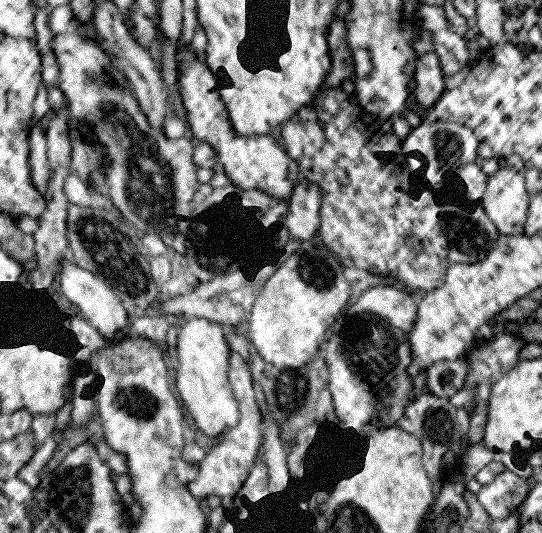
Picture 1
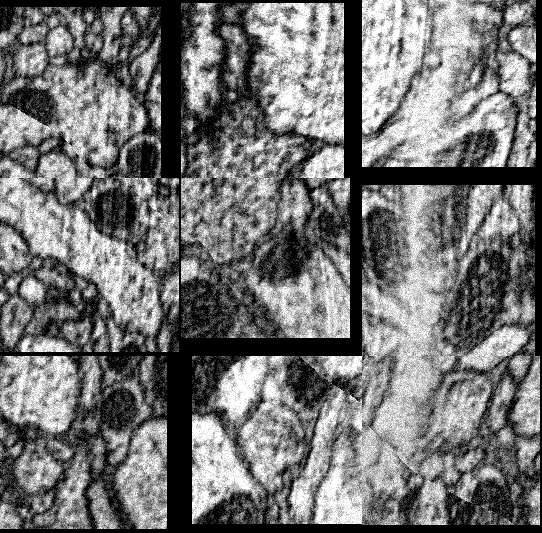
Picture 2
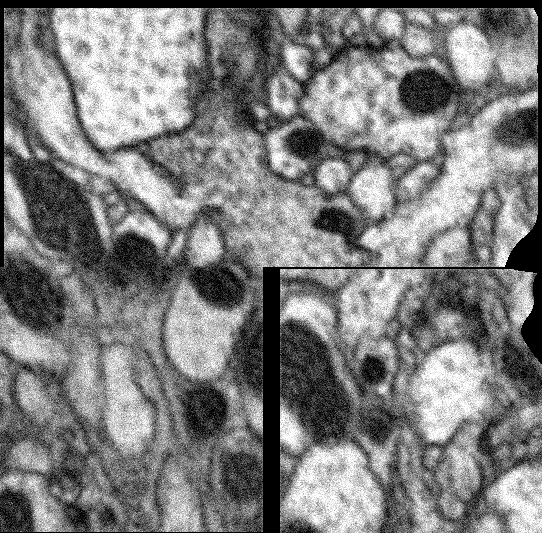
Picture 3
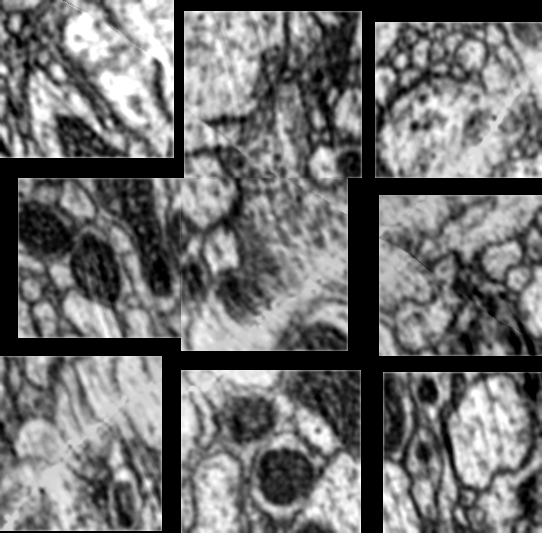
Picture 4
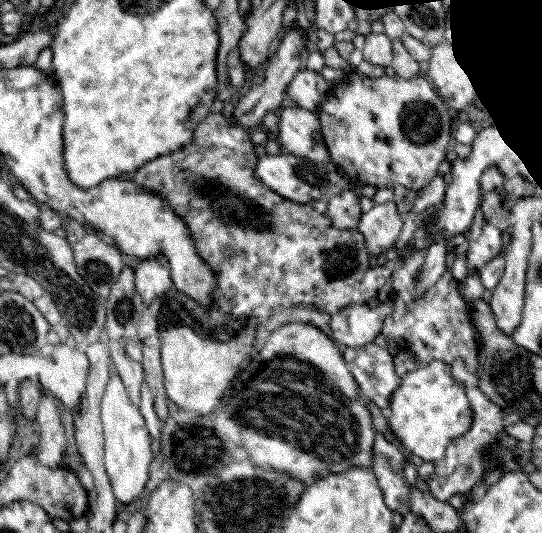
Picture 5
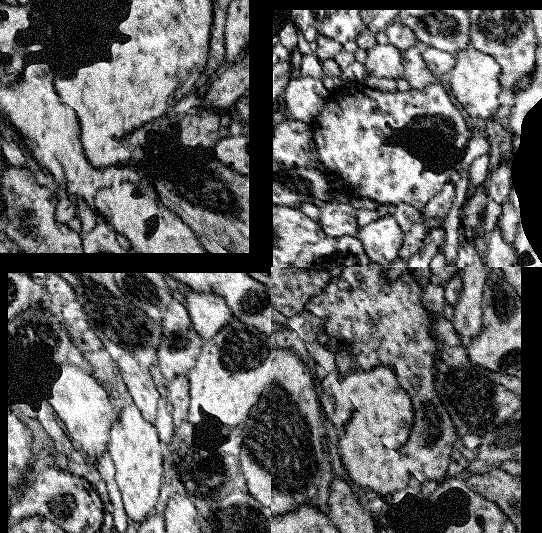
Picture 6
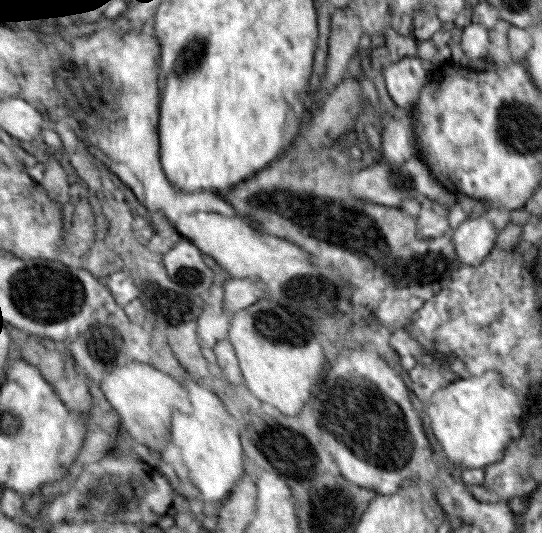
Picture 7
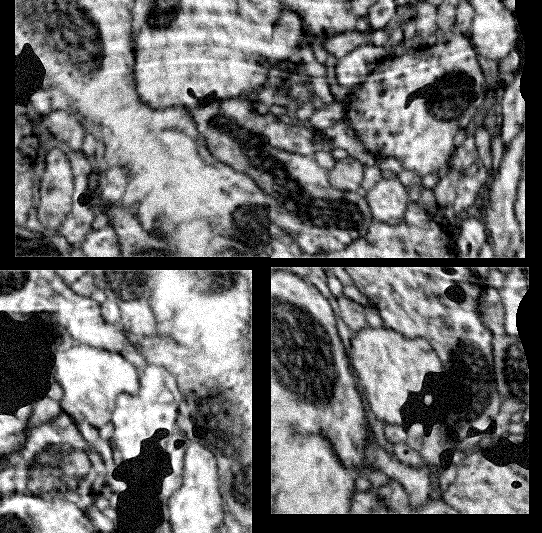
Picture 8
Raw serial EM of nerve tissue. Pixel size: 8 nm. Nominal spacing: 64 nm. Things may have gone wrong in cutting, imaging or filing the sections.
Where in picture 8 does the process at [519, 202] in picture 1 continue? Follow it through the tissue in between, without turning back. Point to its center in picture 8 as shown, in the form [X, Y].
[387, 200]

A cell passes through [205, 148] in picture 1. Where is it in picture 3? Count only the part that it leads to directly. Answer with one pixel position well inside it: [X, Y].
[101, 183]

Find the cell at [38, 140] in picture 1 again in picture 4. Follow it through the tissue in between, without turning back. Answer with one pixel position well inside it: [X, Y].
[4, 131]

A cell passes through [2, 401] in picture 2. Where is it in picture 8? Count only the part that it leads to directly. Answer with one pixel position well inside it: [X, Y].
[399, 376]

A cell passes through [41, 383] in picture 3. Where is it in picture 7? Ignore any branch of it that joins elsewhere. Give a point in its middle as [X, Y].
[77, 397]

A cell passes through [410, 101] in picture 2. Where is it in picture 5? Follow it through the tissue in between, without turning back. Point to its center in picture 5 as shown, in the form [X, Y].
[24, 115]

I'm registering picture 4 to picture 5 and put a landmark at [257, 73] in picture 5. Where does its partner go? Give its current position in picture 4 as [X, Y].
[329, 45]

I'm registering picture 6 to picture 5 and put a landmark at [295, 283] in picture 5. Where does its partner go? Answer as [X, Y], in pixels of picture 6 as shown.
[281, 274]

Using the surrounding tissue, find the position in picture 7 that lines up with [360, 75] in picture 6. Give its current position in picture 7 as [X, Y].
[456, 54]

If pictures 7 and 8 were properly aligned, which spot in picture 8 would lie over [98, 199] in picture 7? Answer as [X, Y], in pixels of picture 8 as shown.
[77, 159]

